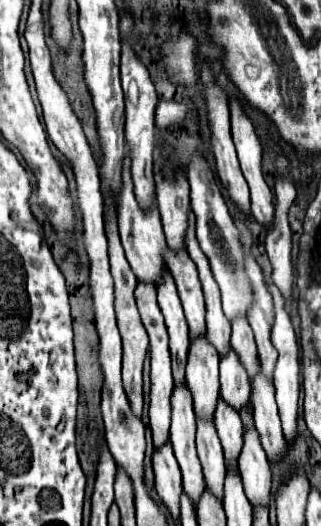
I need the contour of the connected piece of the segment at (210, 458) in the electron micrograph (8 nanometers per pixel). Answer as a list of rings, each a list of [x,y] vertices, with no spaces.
[[[197,420],[197,454],[203,466],[205,484],[209,486],[209,492],[217,494],[217,498],[221,500],[221,486],[225,482],[225,462],[213,422]]]

